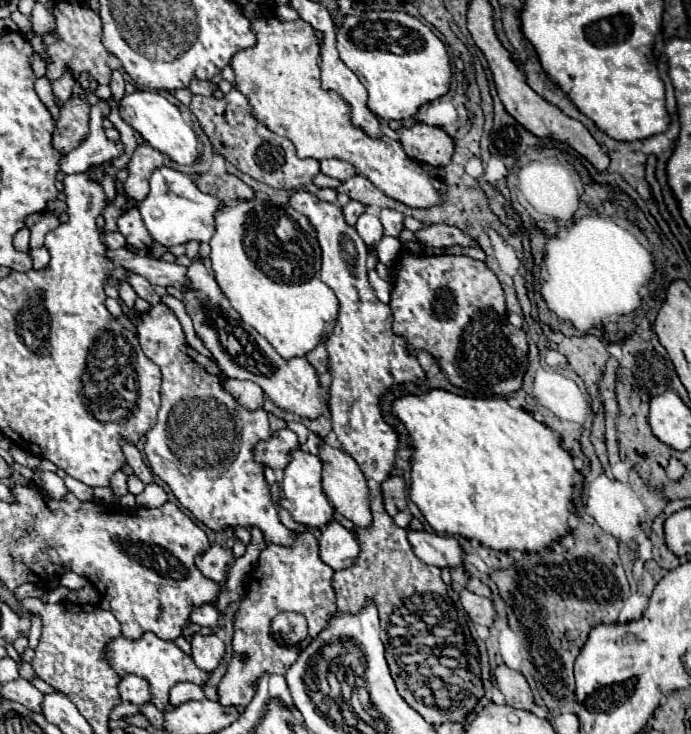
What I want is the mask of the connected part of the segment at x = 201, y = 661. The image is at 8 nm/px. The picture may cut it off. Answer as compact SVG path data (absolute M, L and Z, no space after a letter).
M194 633L190 639L192 659L204 671L214 671L224 657L224 643L218 635L200 635Z

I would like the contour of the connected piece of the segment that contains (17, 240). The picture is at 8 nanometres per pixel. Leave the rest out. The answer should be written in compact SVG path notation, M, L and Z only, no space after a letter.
M27 227L19 230L13 238L13 245L19 251L26 252L29 250L29 241L30 241L30 229Z

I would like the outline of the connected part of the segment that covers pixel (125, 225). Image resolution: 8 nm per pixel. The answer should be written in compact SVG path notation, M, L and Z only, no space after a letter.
M128 209L122 217L118 217L118 231L126 237L126 241L138 249L150 249L152 247L152 237L146 233L146 227L142 225L142 217L138 209Z

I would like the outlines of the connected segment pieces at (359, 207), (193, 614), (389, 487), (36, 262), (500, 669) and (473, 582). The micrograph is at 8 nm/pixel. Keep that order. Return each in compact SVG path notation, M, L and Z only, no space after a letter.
M350 201L350 203L342 209L344 219L346 219L346 223L348 223L350 227L354 227L354 225L356 225L358 217L360 217L364 211L366 211L366 207L364 207L362 203L356 203L356 201Z
M200 605L190 611L190 621L202 627L214 627L218 623L218 611L212 605Z
M390 475L382 485L384 507L388 515L396 515L398 511L406 509L406 495L404 495L404 479L398 475Z
M46 247L30 249L28 255L32 259L32 269L36 269L36 271L44 271L48 267L48 263L50 263L50 253L48 253Z
M502 663L502 665L494 667L494 679L508 705L512 705L516 709L532 711L532 705L534 705L532 689L522 673L518 673Z
M470 577L468 579L468 583L466 583L466 589L468 591L472 591L472 593L476 593L476 595L482 595L482 597L490 597L490 589L480 581L480 579L476 579L476 577Z

